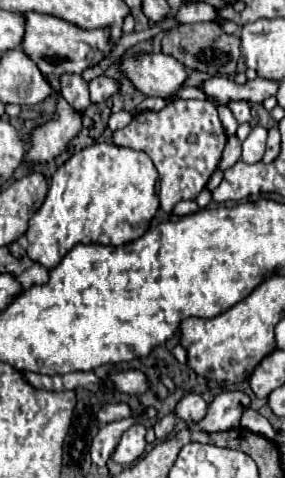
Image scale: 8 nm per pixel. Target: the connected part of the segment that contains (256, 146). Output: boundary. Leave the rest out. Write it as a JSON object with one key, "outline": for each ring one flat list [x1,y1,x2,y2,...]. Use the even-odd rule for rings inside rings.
{"outline":[[257,125,249,137,243,141,243,161,245,163,257,163,261,161,263,157,263,151,265,151,265,139,267,139,267,129]]}

